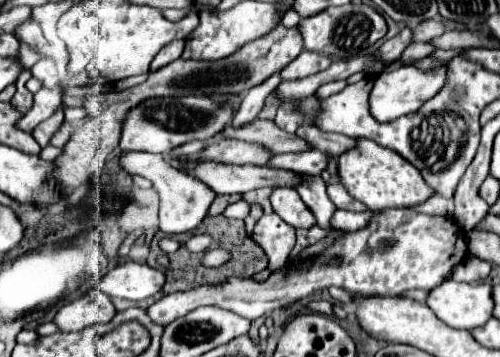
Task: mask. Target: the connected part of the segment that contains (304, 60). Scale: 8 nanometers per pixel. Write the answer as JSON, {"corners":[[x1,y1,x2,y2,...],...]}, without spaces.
{"corners":[[304,50,296,60,292,60,282,72,282,80,298,80,298,78,306,78,310,74,316,74,320,70,326,70,330,66,330,58,316,54,316,52,308,52]]}

